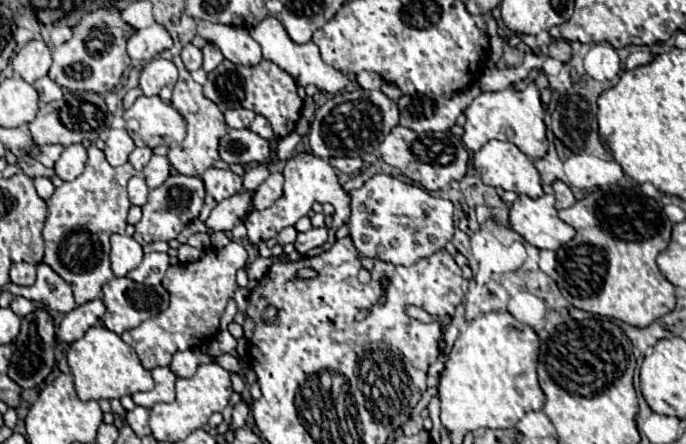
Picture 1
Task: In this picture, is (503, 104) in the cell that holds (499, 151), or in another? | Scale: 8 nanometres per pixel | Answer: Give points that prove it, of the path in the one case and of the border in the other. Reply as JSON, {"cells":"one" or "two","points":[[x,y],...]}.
{"cells":"two","points":[[471,154],[479,152],[480,148],[484,147],[484,144],[496,139],[512,142],[533,161]]}

